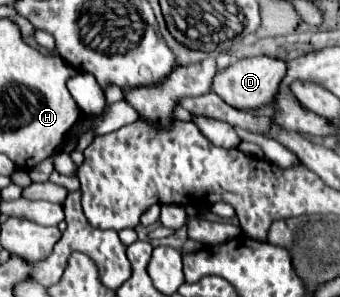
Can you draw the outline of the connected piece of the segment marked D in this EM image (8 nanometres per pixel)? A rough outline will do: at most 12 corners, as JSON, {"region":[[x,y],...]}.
{"region":[[242,59],[212,81],[230,107],[260,109],[274,99],[284,61]]}

